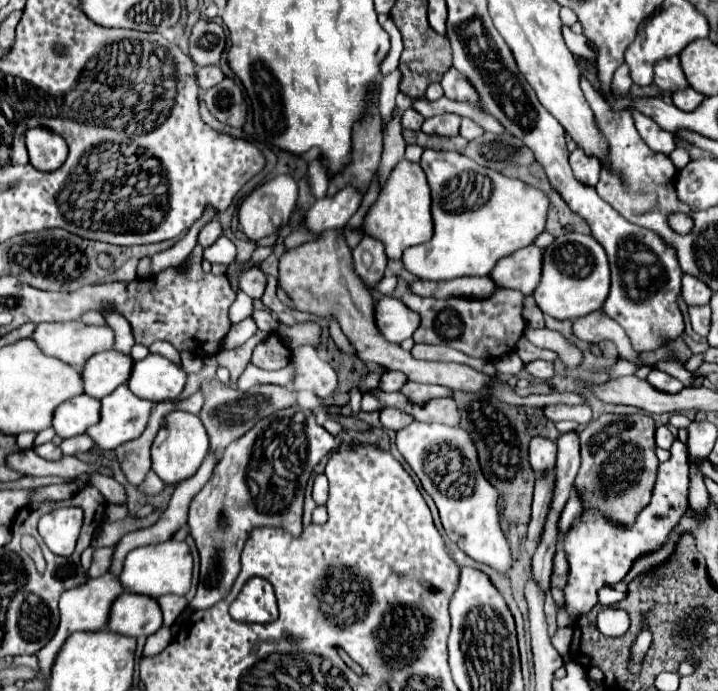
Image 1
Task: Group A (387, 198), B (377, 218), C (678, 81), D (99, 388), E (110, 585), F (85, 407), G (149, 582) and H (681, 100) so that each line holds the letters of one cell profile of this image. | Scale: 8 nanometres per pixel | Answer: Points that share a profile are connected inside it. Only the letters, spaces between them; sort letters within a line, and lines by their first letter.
A B
C
D
E
F
G
H

